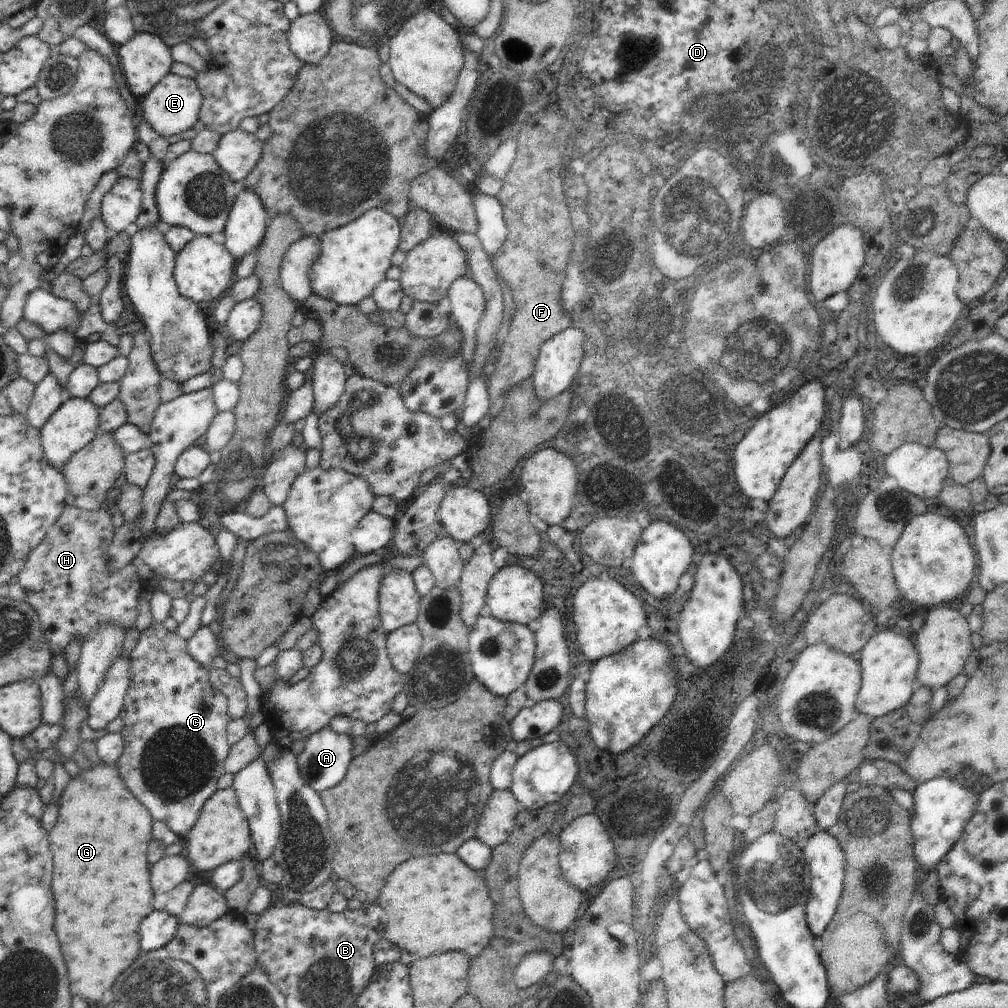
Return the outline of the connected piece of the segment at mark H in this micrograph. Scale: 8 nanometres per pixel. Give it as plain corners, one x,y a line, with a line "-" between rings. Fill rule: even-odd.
67,506
56,523
48,530
44,540
28,554
26,562
18,575
20,586
26,590
27,604
37,611
40,628
48,640
52,658
64,654
69,642
80,638
82,644
100,628
100,624
114,624
126,632
134,628
138,617
138,597
142,591
142,582
137,573
137,562
130,562
118,572
108,570
108,548
114,540
115,530
112,516
104,509
80,509

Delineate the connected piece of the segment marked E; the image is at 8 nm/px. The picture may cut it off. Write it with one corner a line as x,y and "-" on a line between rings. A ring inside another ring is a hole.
169,73
144,98
141,103
142,114
145,122
148,122
154,132
168,139
175,134
186,132
186,130
192,129
196,125
199,120
202,102
201,91
194,79

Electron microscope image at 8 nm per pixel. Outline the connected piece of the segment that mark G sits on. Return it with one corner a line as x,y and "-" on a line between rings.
100,763
92,770
72,777
59,798
62,808
54,830
48,834
50,848
54,854
54,880
52,892
56,900
56,922
54,930
60,938
62,954
68,966
71,996
84,996
89,1004
100,1003
102,994
116,982
134,958
140,954
138,928
140,922
154,910
150,870
146,862
146,850
152,840
152,816
132,796
120,778
117,764

